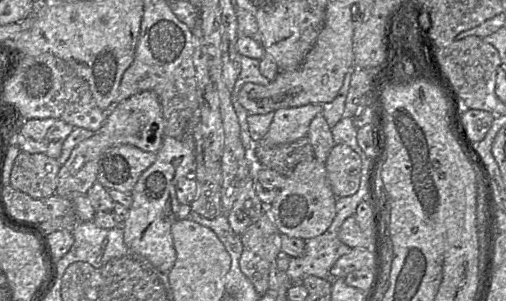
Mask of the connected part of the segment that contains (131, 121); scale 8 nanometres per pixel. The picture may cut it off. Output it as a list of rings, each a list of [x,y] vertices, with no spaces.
[[[146,90],[130,96],[113,107],[104,124],[94,132],[92,137],[74,147],[59,170],[55,194],[72,200],[78,194],[87,193],[97,182],[99,161],[107,149],[129,144],[147,152],[157,153],[164,136],[165,120],[158,95],[152,90]]]

